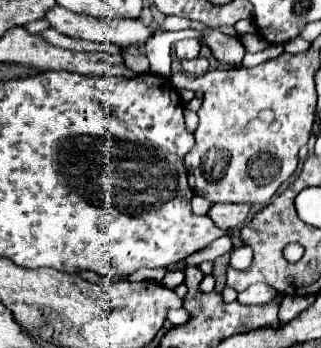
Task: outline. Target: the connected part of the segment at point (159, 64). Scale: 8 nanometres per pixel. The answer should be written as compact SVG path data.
M154 29L152 39L148 39L148 43L146 43L146 57L150 61L150 73L162 75L162 77L170 77L170 63L172 63L170 47L172 47L172 43L178 41L178 39L201 39L202 37L202 32L192 29L175 32Z

